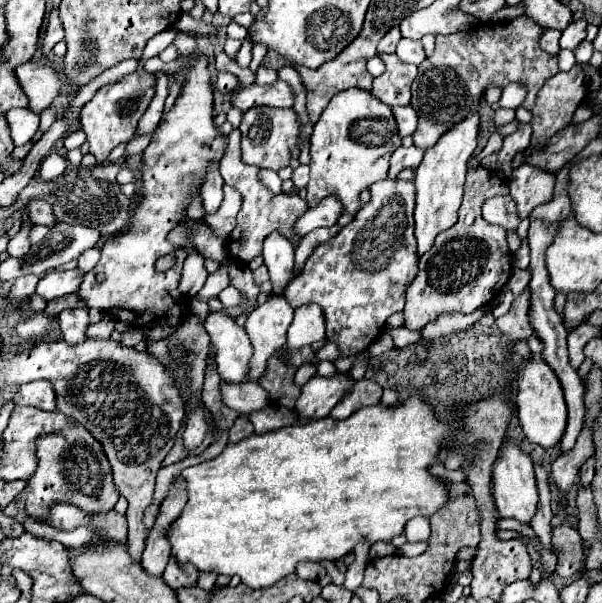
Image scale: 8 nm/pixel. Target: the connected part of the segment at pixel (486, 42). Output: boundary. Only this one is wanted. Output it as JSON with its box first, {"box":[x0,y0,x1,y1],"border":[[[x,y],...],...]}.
{"box":[411,16,559,148],"border":[[[519,16],[511,22],[483,24],[465,32],[437,36],[435,52],[419,64],[417,78],[413,80],[411,106],[419,114],[419,126],[413,134],[413,142],[419,148],[431,148],[435,142],[465,120],[471,112],[479,110],[479,102],[489,86],[505,88],[511,82],[519,82],[527,88],[523,108],[535,106],[535,96],[543,82],[559,72],[557,58],[539,48],[539,36],[543,28],[531,18]]]}

